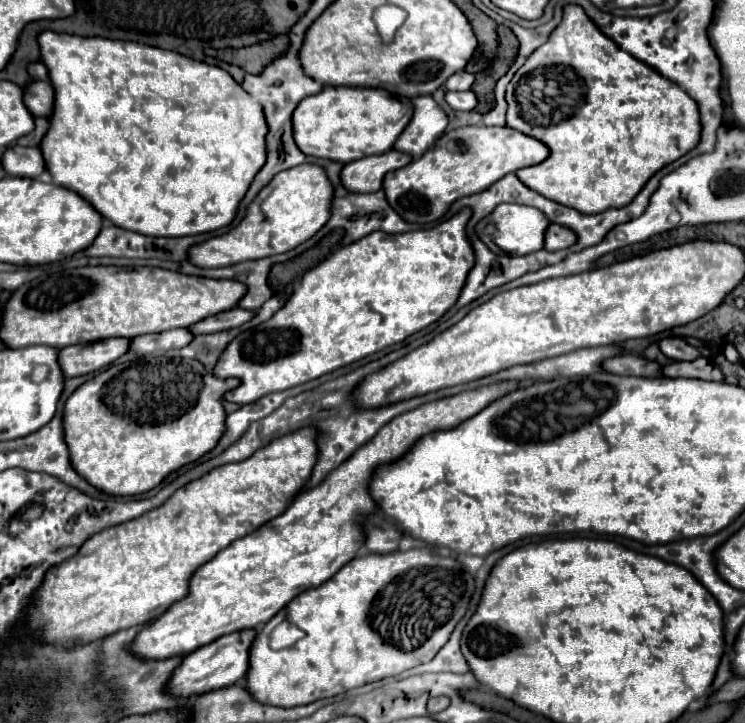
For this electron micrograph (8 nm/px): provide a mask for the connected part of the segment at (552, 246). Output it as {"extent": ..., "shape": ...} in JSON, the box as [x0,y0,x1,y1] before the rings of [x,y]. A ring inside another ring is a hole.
{"extent":[544,224,576,250],"shape":[[[550,224],[548,230],[546,230],[546,238],[544,238],[544,250],[562,250],[562,248],[568,248],[572,246],[576,240],[574,240],[574,232],[560,226],[560,224]]]}

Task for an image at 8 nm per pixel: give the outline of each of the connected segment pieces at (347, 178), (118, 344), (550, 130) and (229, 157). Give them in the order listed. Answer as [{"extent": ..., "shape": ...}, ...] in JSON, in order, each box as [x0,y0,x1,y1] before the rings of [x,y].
[{"extent":[340,150,410,192],"shape":[[[390,150],[382,156],[366,156],[364,160],[346,164],[340,172],[340,180],[348,192],[376,192],[382,188],[382,180],[388,172],[406,166],[410,160],[408,154],[398,150]]]},{"extent":[58,338,130,378],"shape":[[[110,338],[92,344],[66,346],[58,352],[58,364],[62,364],[62,374],[66,378],[84,376],[112,364],[122,354],[126,354],[128,342],[130,340],[126,338]]]},{"extent":[506,4,700,214],"shape":[[[574,4],[564,6],[562,22],[554,28],[554,32],[550,34],[548,42],[542,44],[540,48],[536,48],[536,52],[530,54],[528,60],[522,64],[522,68],[514,74],[514,78],[510,80],[510,84],[506,88],[506,102],[508,102],[506,126],[512,128],[512,130],[522,132],[526,136],[532,136],[532,138],[544,142],[550,148],[550,156],[544,162],[540,162],[536,166],[530,166],[530,168],[518,170],[516,172],[518,180],[522,180],[522,184],[526,184],[530,190],[546,196],[548,200],[554,200],[558,204],[570,206],[570,208],[574,208],[574,210],[578,210],[582,214],[598,214],[598,212],[604,212],[608,208],[622,208],[622,206],[630,204],[634,200],[634,196],[650,180],[650,176],[654,176],[666,164],[682,158],[700,140],[700,114],[698,114],[698,104],[686,92],[682,92],[674,82],[670,82],[668,78],[660,76],[654,68],[642,64],[636,58],[632,58],[626,52],[622,52],[608,36],[604,36],[600,32],[600,28],[586,16],[586,12],[580,6],[574,6]]]},{"extent":[38,32,266,236],"shape":[[[42,32],[38,36],[40,58],[48,68],[50,86],[54,88],[54,108],[50,116],[48,132],[40,142],[42,158],[46,160],[46,170],[52,176],[52,182],[76,192],[82,196],[96,212],[108,218],[118,228],[126,228],[132,232],[142,232],[144,236],[190,236],[190,234],[204,234],[214,232],[228,226],[238,210],[240,200],[244,198],[250,182],[254,180],[256,172],[266,162],[266,120],[262,106],[254,100],[248,92],[242,90],[240,84],[232,80],[228,72],[216,66],[208,66],[204,62],[186,58],[172,50],[162,50],[154,46],[146,46],[138,42],[120,42],[110,38],[84,38],[60,32]]]}]

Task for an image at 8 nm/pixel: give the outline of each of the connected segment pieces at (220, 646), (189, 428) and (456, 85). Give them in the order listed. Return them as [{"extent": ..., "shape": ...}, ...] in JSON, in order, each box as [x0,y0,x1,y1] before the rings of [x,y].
[{"extent":[166,632,256,698],"shape":[[[234,632],[228,636],[222,636],[220,640],[214,640],[214,644],[202,646],[194,650],[192,654],[184,656],[182,664],[172,672],[166,692],[174,698],[190,698],[198,696],[200,692],[212,692],[214,688],[224,688],[240,682],[248,670],[248,648],[254,640],[256,632]]]},{"extent":[62,356,238,496],"shape":[[[148,356],[142,358],[142,362],[120,360],[78,386],[64,404],[62,428],[70,464],[88,484],[104,494],[134,496],[148,492],[170,472],[198,460],[218,444],[226,418],[222,396],[238,384],[236,378],[216,378],[198,360],[168,356]]]},{"extent":[446,70,474,90],"shape":[[[462,70],[450,76],[450,80],[446,80],[446,90],[470,90],[472,82],[474,82],[474,74],[468,74]]]}]

